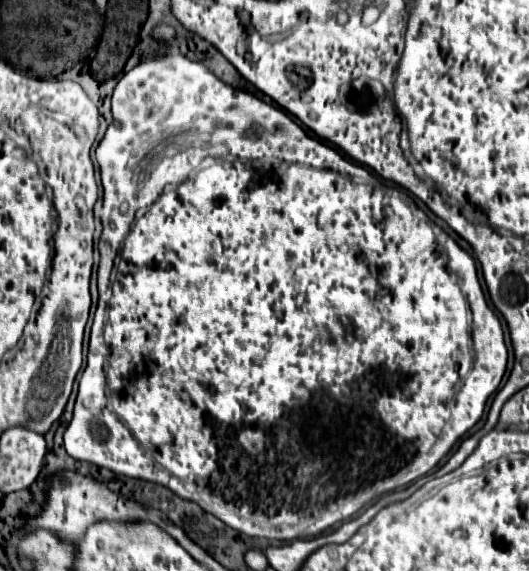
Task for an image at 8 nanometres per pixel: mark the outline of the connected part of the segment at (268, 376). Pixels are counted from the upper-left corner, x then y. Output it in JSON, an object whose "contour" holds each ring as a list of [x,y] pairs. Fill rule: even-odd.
{"contour":[[[156,26],[152,32],[152,53],[124,74],[114,88],[114,120],[96,148],[104,186],[104,230],[98,244],[99,300],[91,327],[86,370],[79,381],[72,420],[64,432],[64,448],[76,460],[162,484],[180,498],[196,502],[224,524],[230,522],[232,516],[240,516],[262,528],[288,528],[284,530],[288,534],[244,532],[249,537],[286,542],[315,537],[353,518],[372,498],[428,474],[454,442],[480,420],[488,396],[500,386],[506,372],[508,350],[504,332],[498,316],[486,304],[472,256],[425,216],[406,192],[380,184],[362,166],[350,162],[318,138],[308,136],[284,110],[266,104],[250,92],[230,88],[202,62],[184,58],[178,48],[173,49],[178,47],[175,35],[170,26]],[[137,212],[144,213],[137,218]],[[446,286],[454,286],[454,306],[450,306],[450,310],[442,310]],[[304,458],[322,462],[318,474],[322,480],[312,482],[312,478],[296,474],[296,466]]]}

